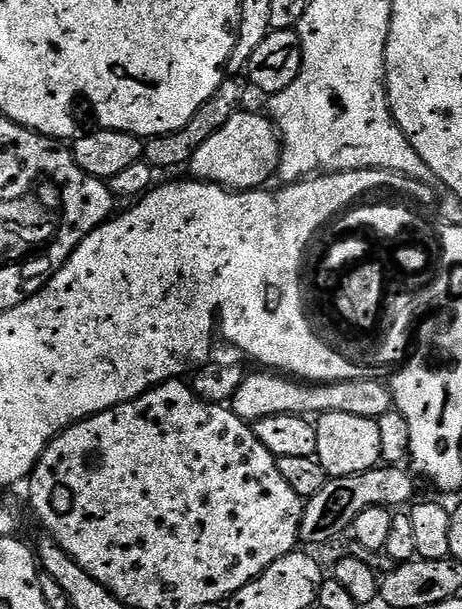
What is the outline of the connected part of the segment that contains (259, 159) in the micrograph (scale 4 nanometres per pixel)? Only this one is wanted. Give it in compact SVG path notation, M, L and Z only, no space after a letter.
M242 108L215 132L203 145L199 147L199 152L189 162L188 173L198 182L214 182L216 186L224 186L227 190L260 190L280 171L281 168L281 134L277 126L273 123L268 113L256 114L253 110Z

